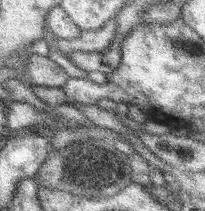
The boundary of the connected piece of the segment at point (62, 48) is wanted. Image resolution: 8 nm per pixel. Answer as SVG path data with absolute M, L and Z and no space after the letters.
M109 20L96 30L82 31L76 38L73 38L72 40L57 38L54 43L56 44L60 53L67 58L67 54L72 51L101 51L111 43L114 35L115 22L113 20Z

